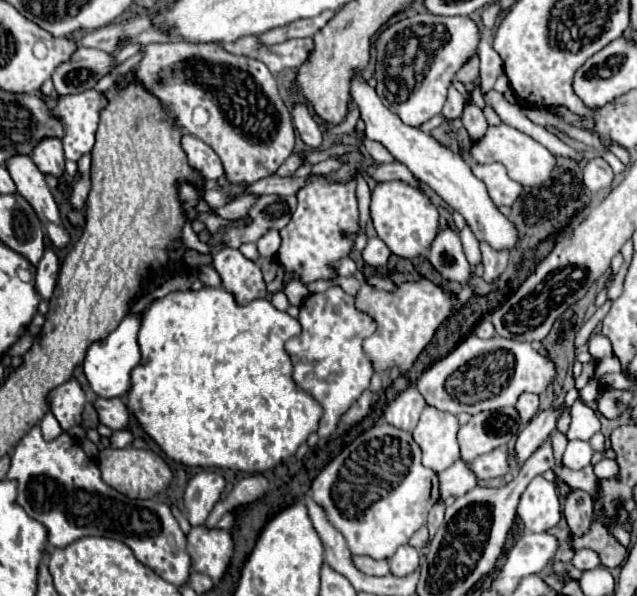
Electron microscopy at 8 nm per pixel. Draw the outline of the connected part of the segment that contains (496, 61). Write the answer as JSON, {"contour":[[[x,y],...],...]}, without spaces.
{"contour":[[[483,33],[479,39],[479,57],[481,57],[481,77],[479,77],[481,91],[487,93],[493,89],[495,79],[503,73],[503,61],[499,53],[491,49],[491,41],[487,41]]]}

